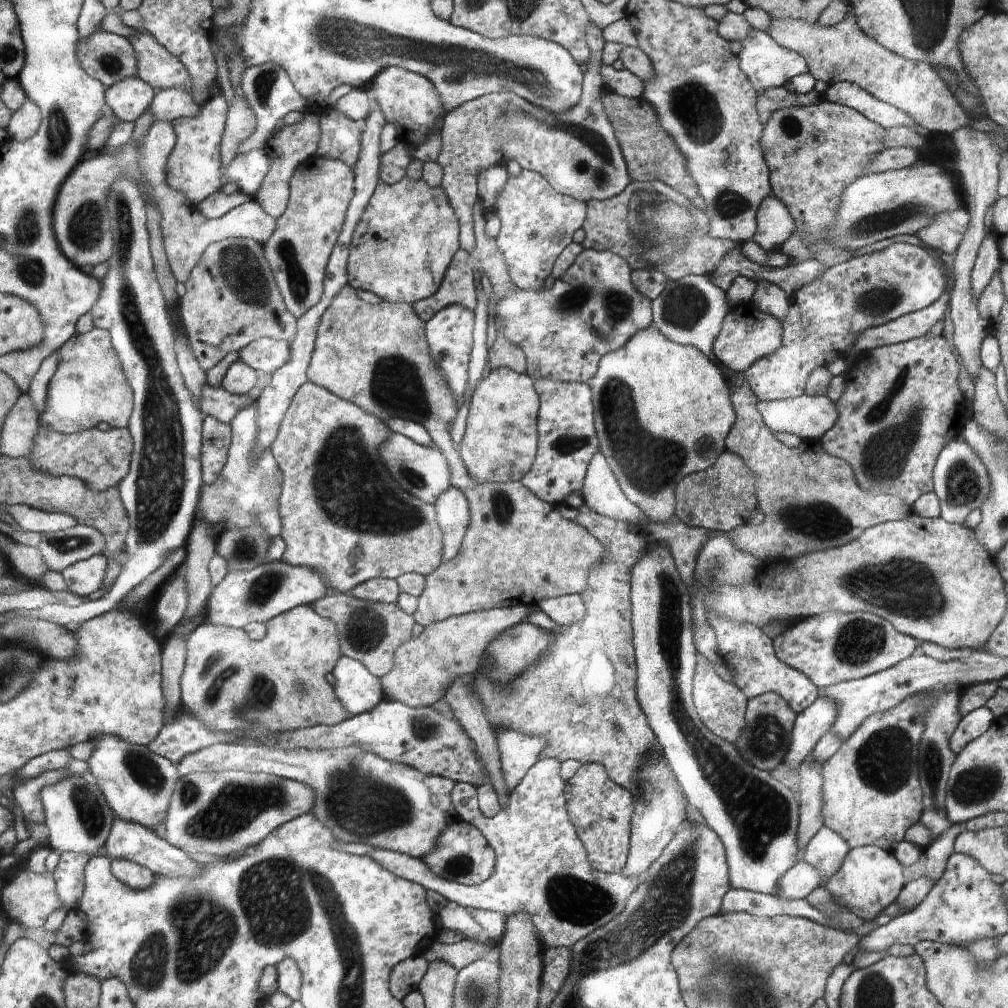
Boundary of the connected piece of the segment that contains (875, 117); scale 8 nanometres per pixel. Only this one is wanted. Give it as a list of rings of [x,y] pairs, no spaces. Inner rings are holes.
[[[840,81],[831,84],[824,92],[824,99],[833,103],[848,105],[885,129],[915,125],[903,110],[872,96],[871,93],[861,89],[860,85],[856,83]]]

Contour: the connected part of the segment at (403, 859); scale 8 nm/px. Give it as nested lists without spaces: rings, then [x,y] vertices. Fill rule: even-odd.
[[[548,757],[538,759],[511,790],[509,806],[505,810],[497,809],[494,817],[487,817],[480,809],[477,801],[477,787],[470,783],[459,783],[451,792],[451,801],[455,805],[460,820],[474,825],[487,837],[498,854],[495,872],[490,879],[479,885],[465,885],[446,880],[434,872],[422,860],[410,855],[391,851],[390,849],[371,848],[366,854],[379,865],[383,865],[391,873],[411,882],[423,884],[424,888],[442,894],[447,901],[454,901],[464,908],[479,908],[502,913],[506,918],[518,914],[528,915],[540,932],[540,938],[546,947],[574,947],[580,939],[586,938],[598,927],[602,927],[610,919],[624,911],[626,902],[635,888],[642,882],[652,882],[649,870],[636,878],[625,877],[622,873],[603,873],[592,866],[587,857],[587,849],[578,835],[575,825],[571,823],[567,812],[566,782],[562,777],[561,762]]]

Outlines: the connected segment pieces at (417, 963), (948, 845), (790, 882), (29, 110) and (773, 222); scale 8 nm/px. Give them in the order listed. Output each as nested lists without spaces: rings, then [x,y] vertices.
[[[425,956],[411,957],[396,964],[390,976],[391,992],[402,1001],[408,993],[419,990],[429,964]]]
[[[956,823],[950,830],[944,831],[938,839],[934,839],[930,846],[924,850],[928,857],[926,862],[926,875],[935,882],[943,875],[946,870],[947,860],[955,852],[954,844],[958,833],[964,829],[964,824]]]
[[[800,860],[782,876],[776,897],[785,901],[806,899],[810,892],[822,884],[820,873],[811,864]]]
[[[29,98],[22,110],[14,113],[11,123],[6,130],[13,140],[27,141],[41,129],[42,125],[42,109]]]
[[[774,196],[763,200],[758,210],[758,230],[753,241],[766,252],[780,252],[796,230],[794,219],[785,204]]]

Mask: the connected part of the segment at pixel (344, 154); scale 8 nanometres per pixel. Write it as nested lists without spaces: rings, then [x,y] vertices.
[[[328,108],[319,118],[321,128],[316,155],[340,159],[352,168],[361,149],[361,134],[365,123],[353,121],[336,108]]]

